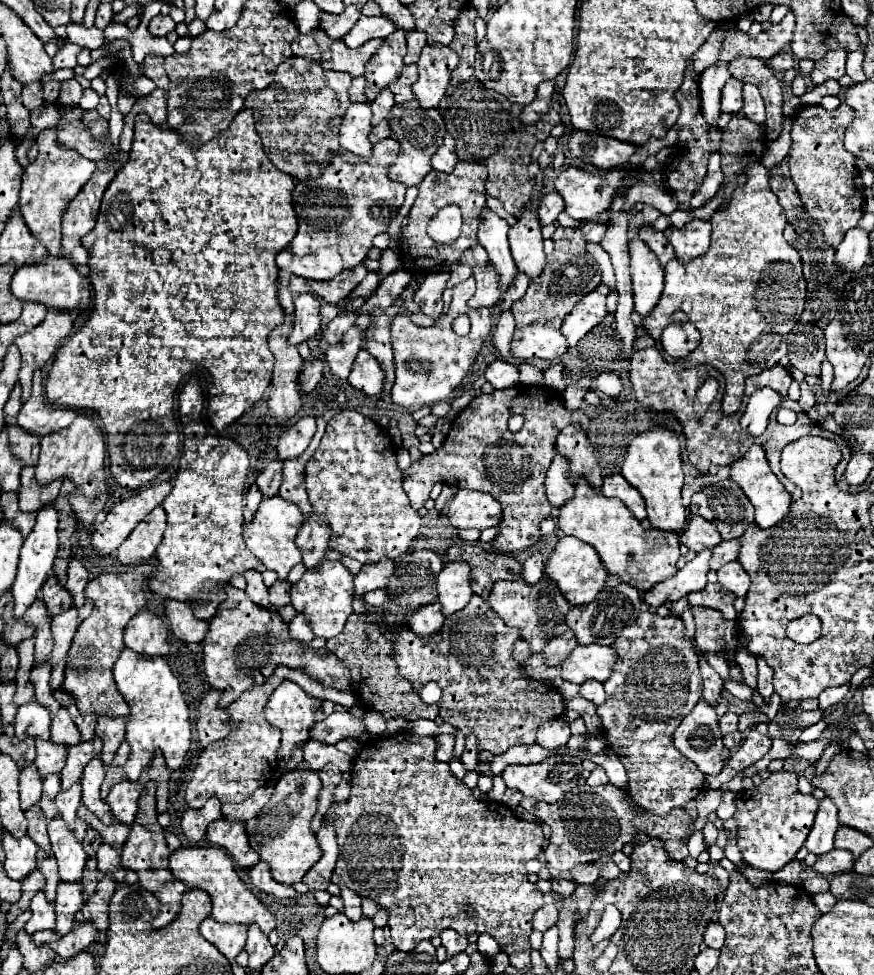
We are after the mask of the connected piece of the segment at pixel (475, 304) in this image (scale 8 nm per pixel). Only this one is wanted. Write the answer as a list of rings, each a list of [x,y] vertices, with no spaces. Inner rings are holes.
[[[492,267],[488,269],[474,269],[474,279],[476,279],[476,293],[468,301],[470,309],[482,309],[482,307],[494,307],[500,301],[500,291],[498,291],[498,275],[494,273]]]

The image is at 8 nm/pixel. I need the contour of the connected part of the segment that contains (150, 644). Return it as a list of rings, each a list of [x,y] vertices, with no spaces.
[[[142,609],[126,625],[124,643],[144,655],[168,655],[168,627],[156,613]]]

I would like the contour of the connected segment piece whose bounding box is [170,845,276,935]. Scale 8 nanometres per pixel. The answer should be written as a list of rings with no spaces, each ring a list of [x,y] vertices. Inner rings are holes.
[[[210,845],[180,847],[170,855],[170,869],[176,879],[186,883],[188,889],[200,887],[210,893],[212,919],[216,919],[220,923],[244,923],[244,925],[258,923],[266,935],[276,927],[274,915],[256,899],[256,895],[240,879],[238,871],[234,869],[232,859],[226,855],[226,851],[222,851],[222,847],[210,847]]]

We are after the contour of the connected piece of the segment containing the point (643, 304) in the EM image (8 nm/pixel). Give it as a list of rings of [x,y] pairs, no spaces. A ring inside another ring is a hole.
[[[632,237],[628,243],[630,249],[630,273],[634,289],[634,309],[638,315],[646,317],[656,307],[662,289],[664,289],[664,269],[660,267],[654,253],[646,247],[644,241]]]

